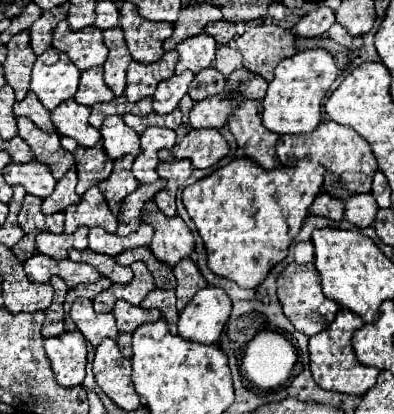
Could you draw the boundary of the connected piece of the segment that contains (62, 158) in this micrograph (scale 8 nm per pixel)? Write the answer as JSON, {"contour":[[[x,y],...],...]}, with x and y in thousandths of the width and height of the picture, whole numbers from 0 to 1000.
{"contour":[[[43,285],[43,300],[48,300],[48,329],[89,367],[89,386],[119,396],[135,415],[135,430],[155,435],[165,415],[185,401],[185,372],[155,357],[150,324],[119,324],[69,285]]]}

